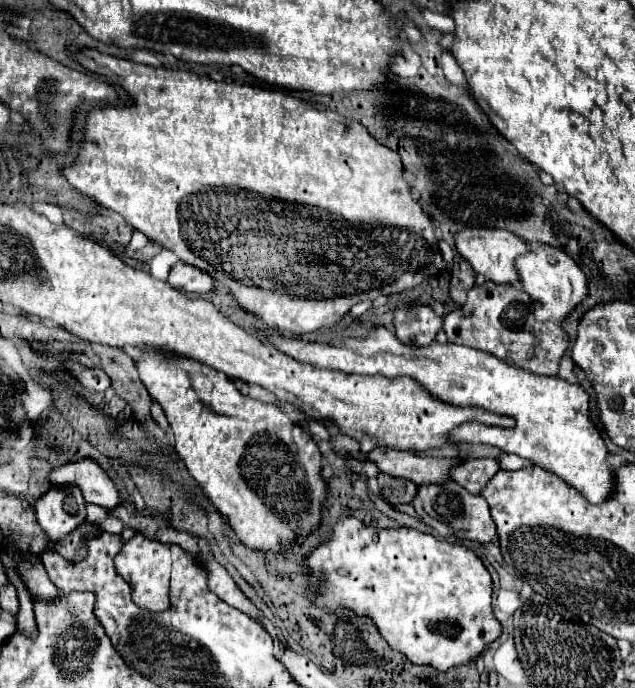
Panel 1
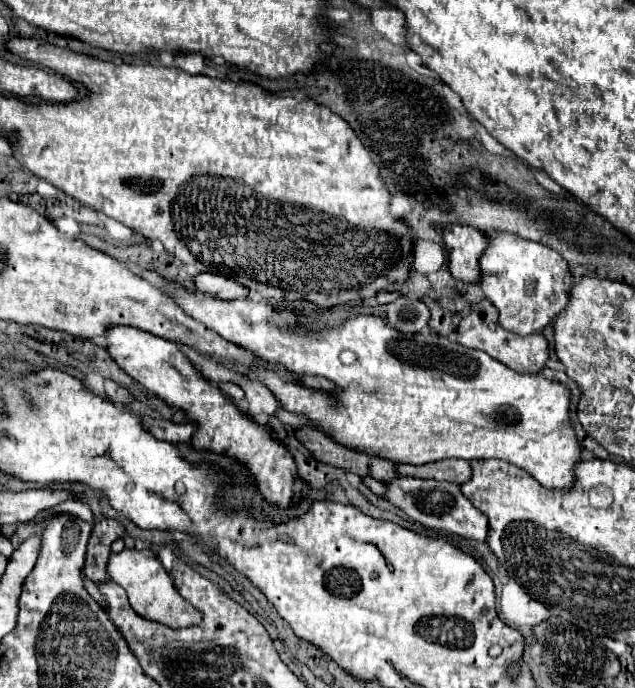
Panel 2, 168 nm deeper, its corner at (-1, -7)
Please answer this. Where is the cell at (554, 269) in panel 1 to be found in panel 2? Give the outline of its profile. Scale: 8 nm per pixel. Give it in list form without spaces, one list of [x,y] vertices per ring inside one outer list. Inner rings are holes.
[[[499,232],[489,236],[489,248],[481,256],[483,280],[479,282],[485,298],[499,310],[499,322],[505,330],[527,336],[543,332],[543,328],[569,304],[573,276],[567,262],[553,248],[521,238],[517,234]]]

